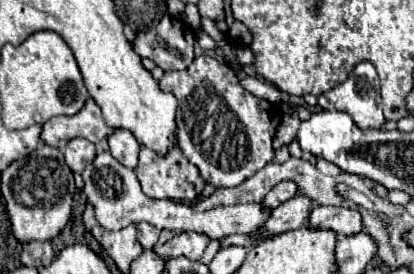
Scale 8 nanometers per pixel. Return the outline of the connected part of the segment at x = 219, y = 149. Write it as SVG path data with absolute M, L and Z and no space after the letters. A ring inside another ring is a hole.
M201 55L197 57L185 71L169 71L163 75L159 81L163 91L171 91L177 101L177 141L181 145L183 155L199 169L199 175L207 185L213 185L215 189L219 187L235 187L261 171L271 159L273 159L273 137L277 131L277 125L281 123L281 109L269 101L263 101L247 91L237 81L237 75L233 69L217 61L215 57Z

